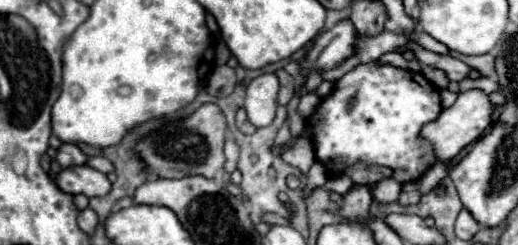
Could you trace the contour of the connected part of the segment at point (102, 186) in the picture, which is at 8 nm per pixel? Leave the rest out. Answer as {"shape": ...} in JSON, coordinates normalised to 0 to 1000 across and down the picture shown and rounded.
{"shape":[[[143,673],[131,690],[120,690],[108,722],[108,747],[120,780],[135,796],[166,796],[166,804],[189,804],[208,788],[212,739],[201,706],[170,682],[170,673]]]}

